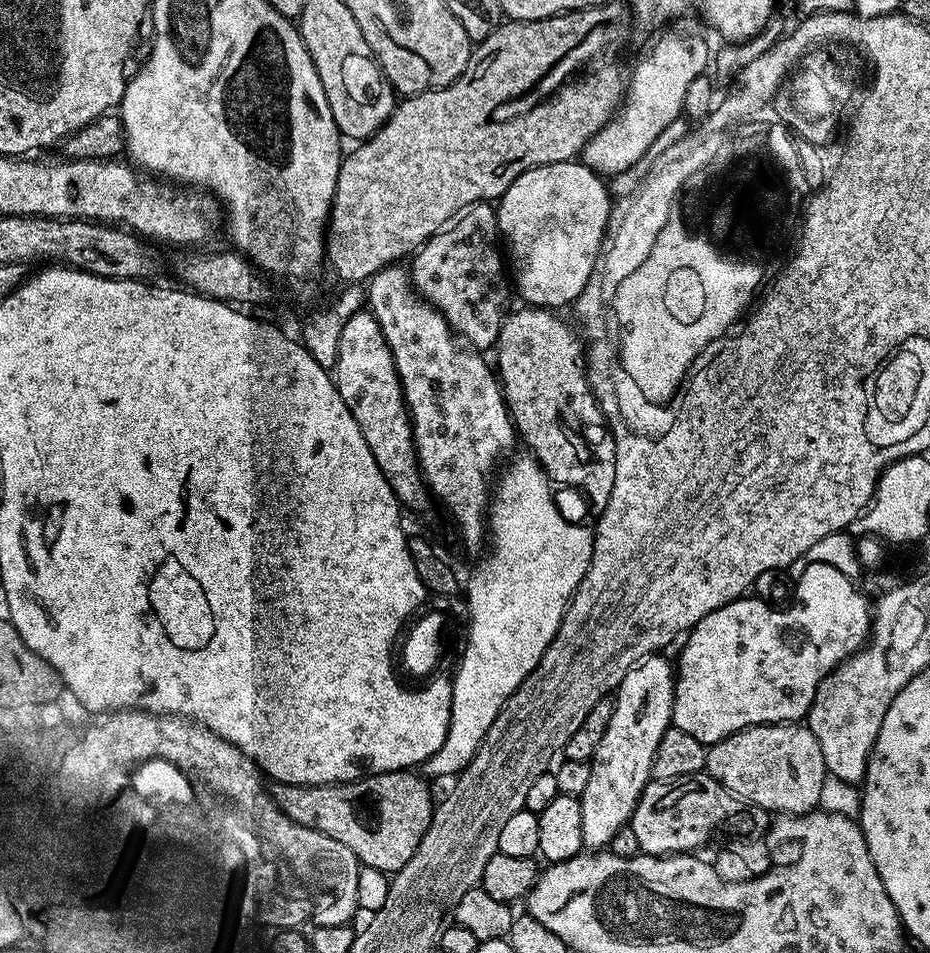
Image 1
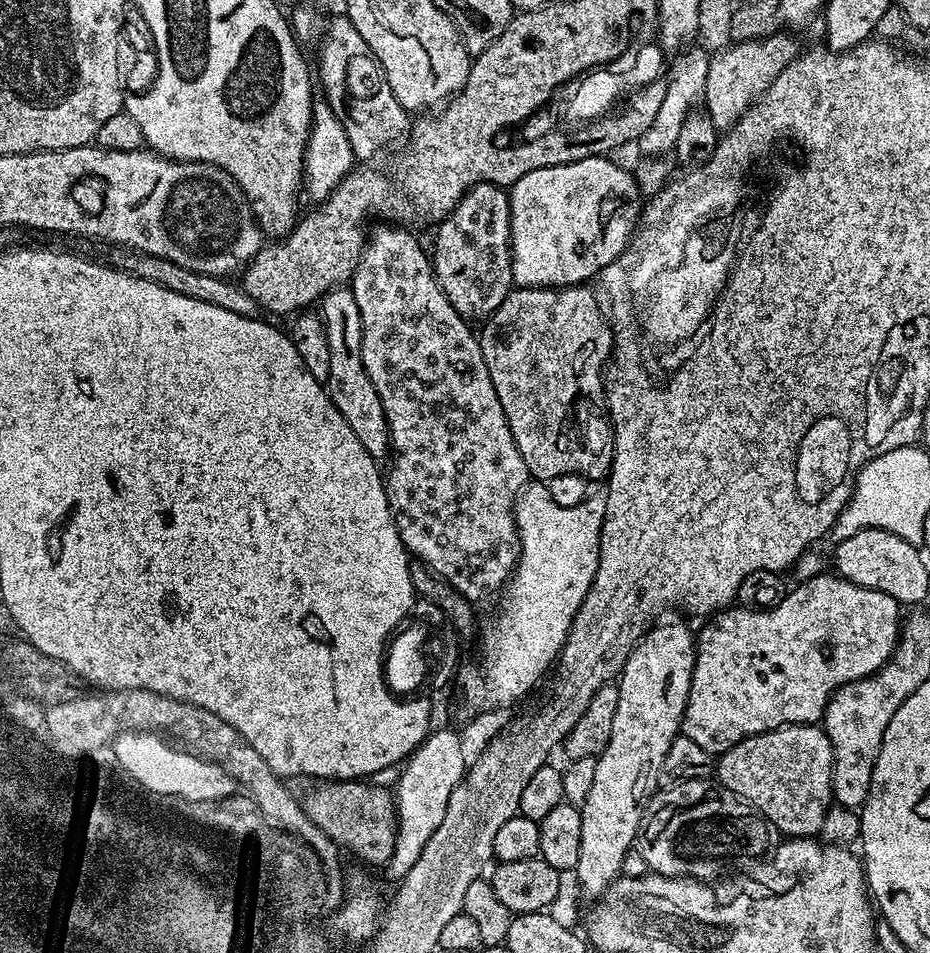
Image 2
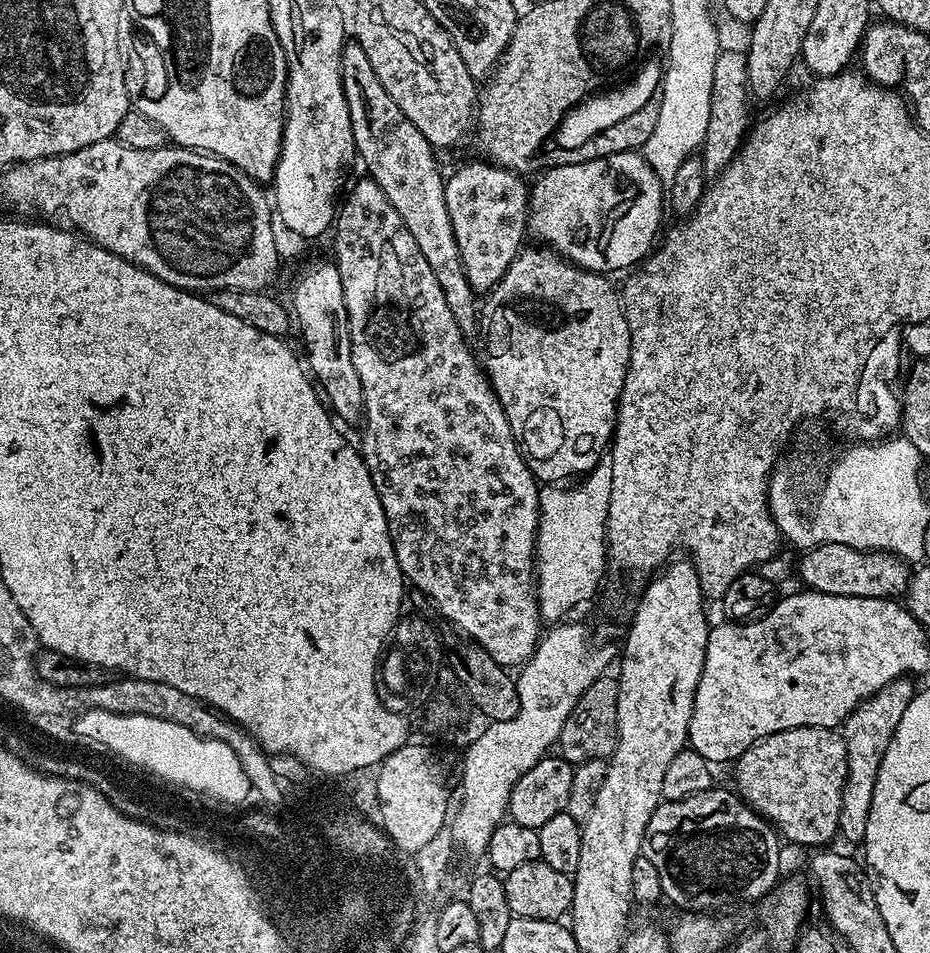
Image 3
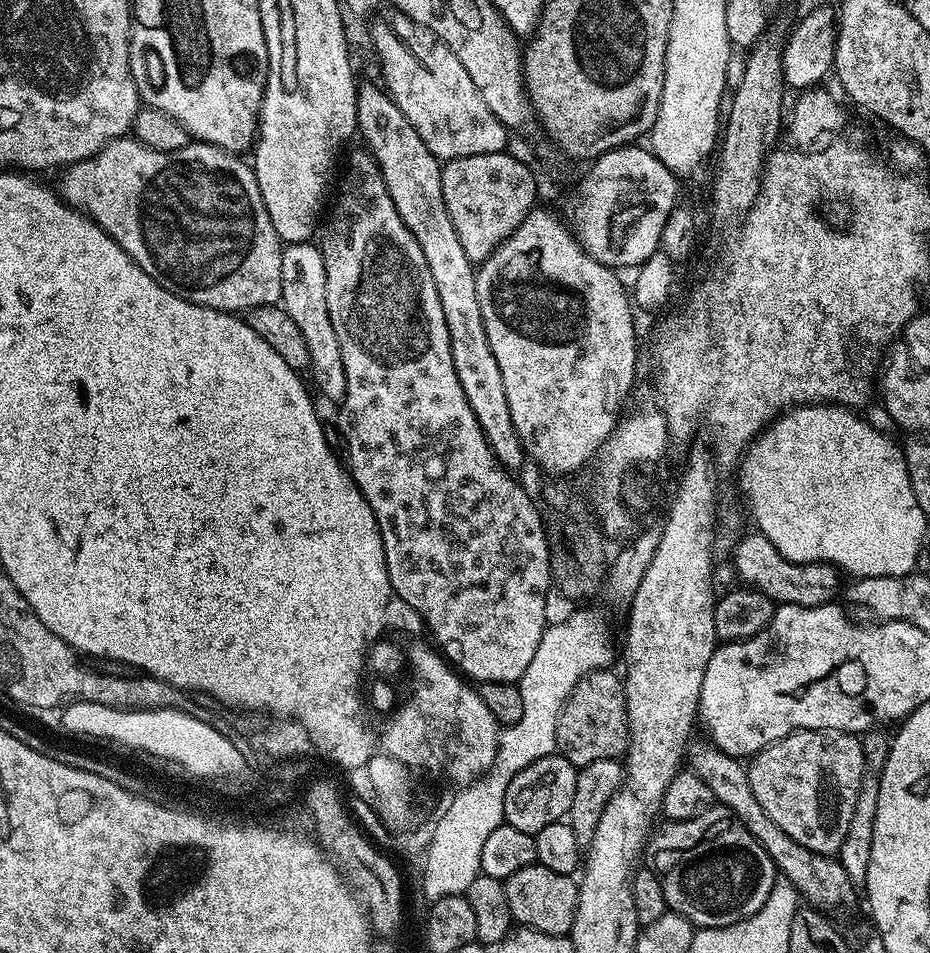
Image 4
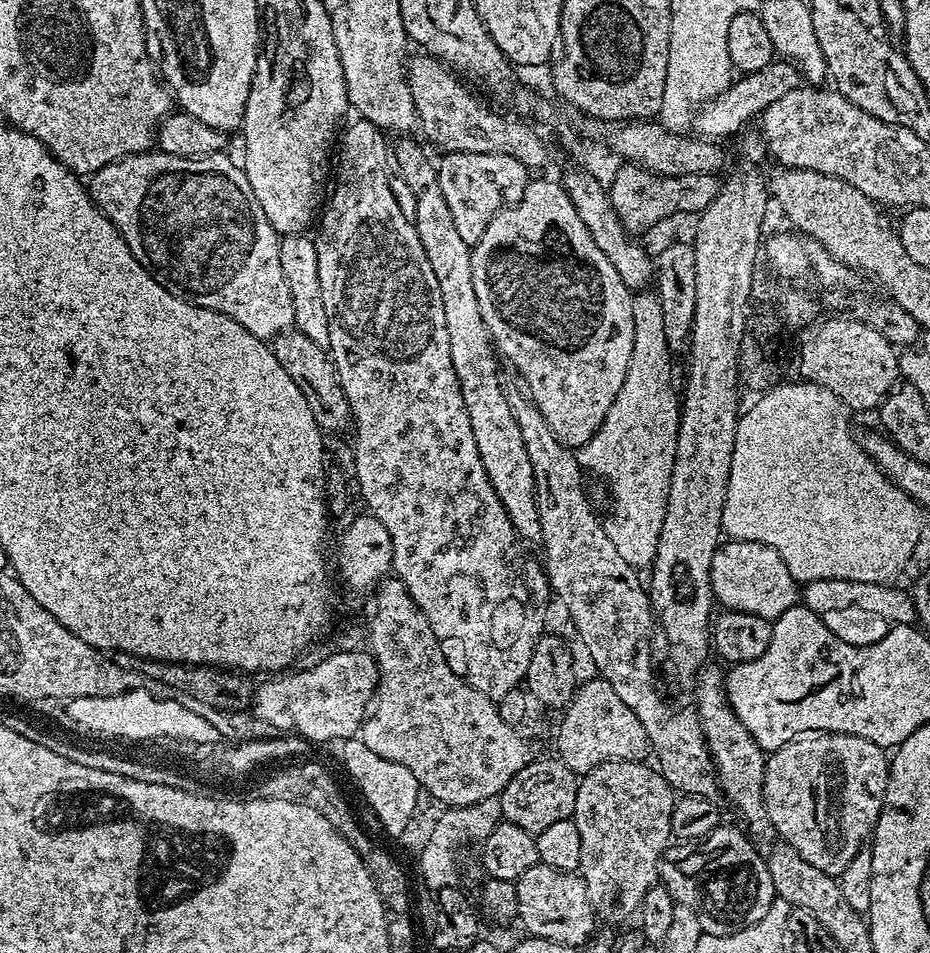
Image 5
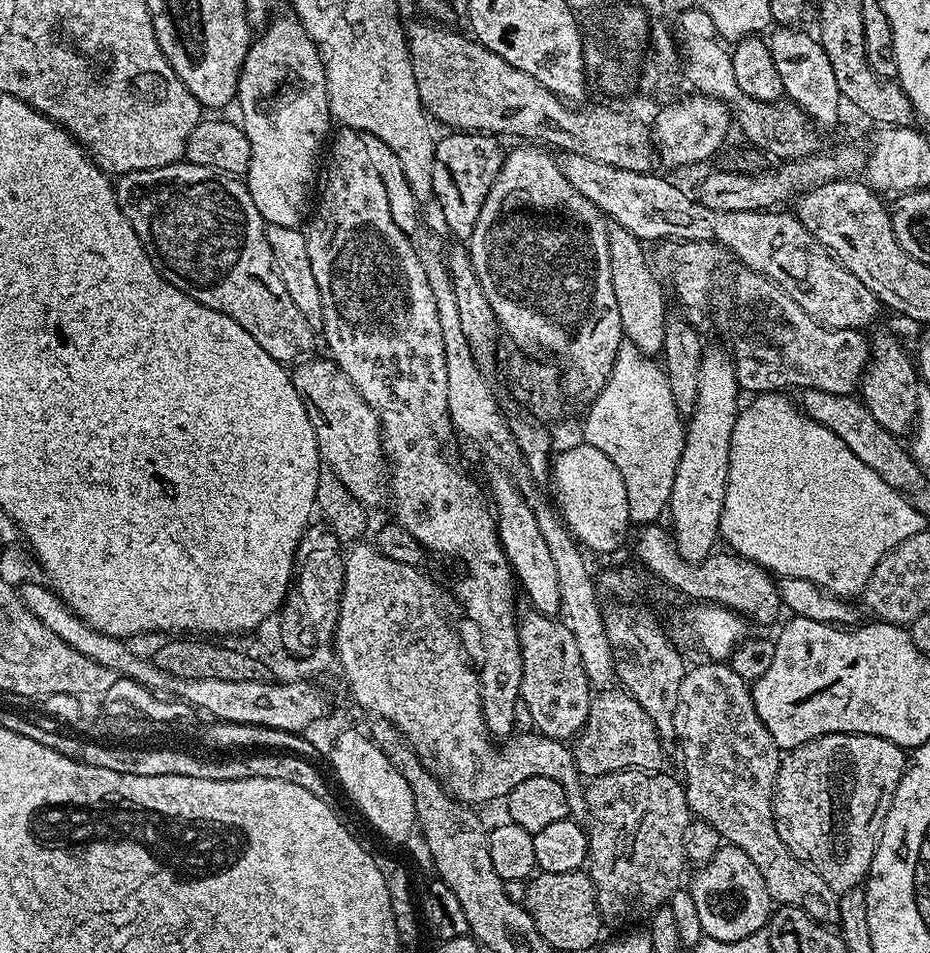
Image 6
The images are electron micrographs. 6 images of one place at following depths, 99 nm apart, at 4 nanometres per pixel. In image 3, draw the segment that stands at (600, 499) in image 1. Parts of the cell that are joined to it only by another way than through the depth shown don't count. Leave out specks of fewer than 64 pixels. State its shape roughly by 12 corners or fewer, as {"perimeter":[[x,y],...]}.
{"perimeter":[[521,247],[482,364],[540,482],[614,435],[630,326],[607,275]]}

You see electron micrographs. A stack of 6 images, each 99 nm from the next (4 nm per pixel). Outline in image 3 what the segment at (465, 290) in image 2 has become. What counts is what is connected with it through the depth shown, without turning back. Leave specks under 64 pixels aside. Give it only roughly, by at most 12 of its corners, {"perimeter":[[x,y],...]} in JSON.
{"perimeter":[[476,158],[444,181],[472,291],[525,243],[530,188]]}

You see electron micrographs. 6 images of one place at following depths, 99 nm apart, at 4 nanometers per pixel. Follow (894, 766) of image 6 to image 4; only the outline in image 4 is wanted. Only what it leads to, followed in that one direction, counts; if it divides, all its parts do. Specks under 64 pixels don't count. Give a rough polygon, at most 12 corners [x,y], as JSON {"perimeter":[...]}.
{"perimeter":[[791,732],[751,757],[758,806],[836,856],[866,775],[859,735]]}

